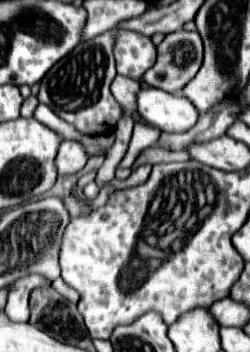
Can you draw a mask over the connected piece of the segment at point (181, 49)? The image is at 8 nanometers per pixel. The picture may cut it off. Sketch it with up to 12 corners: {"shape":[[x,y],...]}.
{"shape":[[172,32],[142,76],[180,92],[202,66],[198,32]]}

